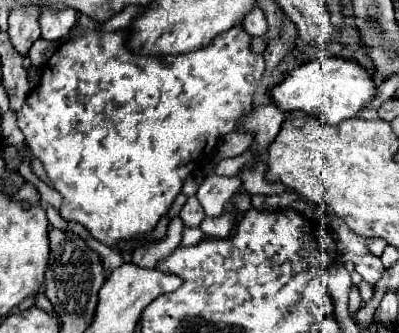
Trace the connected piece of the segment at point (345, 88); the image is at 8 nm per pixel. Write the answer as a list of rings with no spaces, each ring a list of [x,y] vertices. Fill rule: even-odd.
[[[317,58],[293,68],[283,78],[283,82],[279,82],[269,92],[269,98],[283,112],[301,110],[317,118],[323,118],[329,124],[339,124],[347,118],[355,118],[357,112],[363,110],[363,106],[373,100],[375,92],[377,90],[369,72],[361,68],[357,62],[343,58]]]

